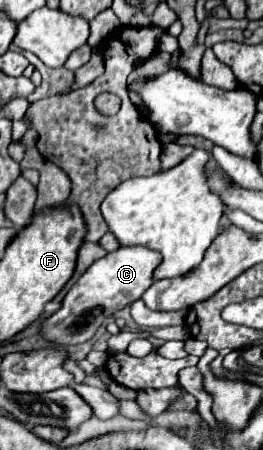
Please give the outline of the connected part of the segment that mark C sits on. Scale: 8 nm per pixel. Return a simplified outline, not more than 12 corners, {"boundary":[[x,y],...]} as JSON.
{"boundary":[[117,248],[93,262],[41,324],[43,340],[91,340],[141,298],[161,258]]}

